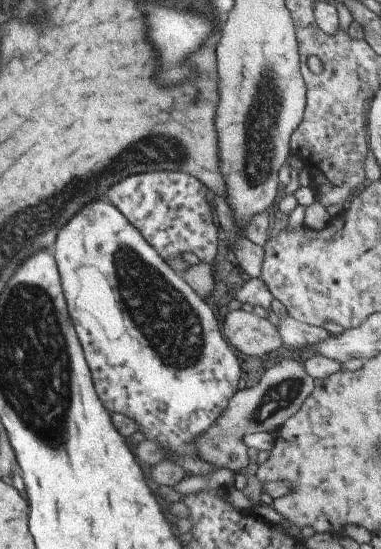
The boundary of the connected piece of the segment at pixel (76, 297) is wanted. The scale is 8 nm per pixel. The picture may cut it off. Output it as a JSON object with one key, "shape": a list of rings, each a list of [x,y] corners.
{"shape":[[[103,195],[96,200],[87,203],[83,209],[79,209],[59,231],[53,243],[53,257],[57,263],[57,271],[59,271],[59,279],[61,279],[61,289],[63,289],[63,297],[67,303],[67,311],[69,311],[69,319],[73,323],[73,329],[77,333],[77,339],[83,347],[83,355],[85,361],[89,365],[91,377],[93,377],[93,385],[95,391],[103,403],[103,407],[109,413],[123,413],[131,419],[137,421],[139,431],[147,437],[147,439],[155,439],[159,445],[163,446],[170,453],[170,461],[179,464],[184,472],[191,475],[200,475],[207,472],[214,472],[217,468],[212,468],[208,463],[201,461],[194,451],[192,441],[202,432],[205,431],[216,419],[219,413],[223,411],[227,400],[233,392],[237,390],[237,381],[239,381],[239,361],[235,353],[231,351],[231,347],[227,346],[225,339],[221,337],[217,328],[217,321],[209,306],[201,299],[191,288],[187,282],[176,275],[169,266],[158,256],[158,253],[143,239],[143,236],[115,209],[114,205],[105,203]]]}

